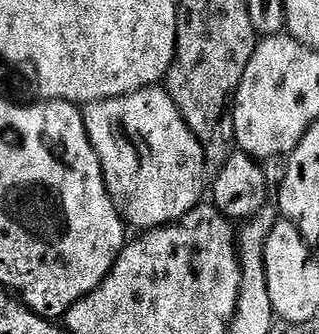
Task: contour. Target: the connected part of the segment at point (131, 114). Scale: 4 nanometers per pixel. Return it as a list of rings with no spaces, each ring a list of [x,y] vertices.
[[[166,88],[139,89],[128,97],[110,97],[107,101],[94,102],[86,106],[83,121],[87,124],[91,145],[99,156],[103,178],[111,193],[111,202],[124,222],[131,224],[132,221],[133,224],[140,225],[140,230],[150,231],[178,221],[200,204],[205,149],[199,138],[191,132]]]

